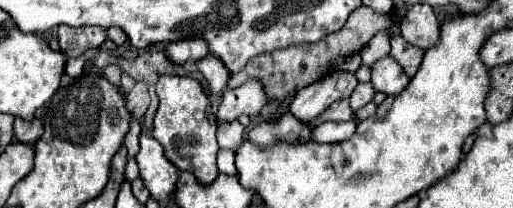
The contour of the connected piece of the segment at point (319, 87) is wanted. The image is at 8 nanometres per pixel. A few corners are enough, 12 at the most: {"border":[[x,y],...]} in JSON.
{"border":[[334,71],[300,89],[290,113],[316,119],[352,95],[354,73]]}

